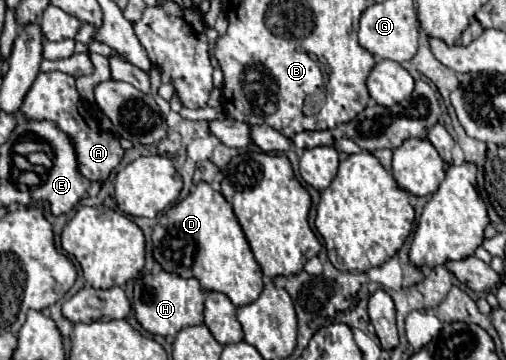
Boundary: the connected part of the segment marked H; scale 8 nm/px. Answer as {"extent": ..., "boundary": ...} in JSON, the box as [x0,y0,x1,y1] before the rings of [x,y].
{"extent":[132,272,204,336],"boundary":[[[160,272],[156,276],[140,276],[134,284],[132,308],[140,326],[154,336],[176,336],[182,328],[200,326],[204,322],[204,290],[198,280],[180,278],[176,274]]]}

